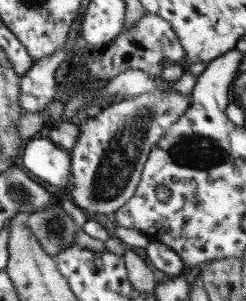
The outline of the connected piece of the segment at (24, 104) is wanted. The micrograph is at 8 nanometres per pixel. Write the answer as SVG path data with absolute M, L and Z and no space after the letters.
M64 47L55 53L31 62L31 68L20 77L18 106L23 111L36 113L47 107L56 91L55 70L65 57Z

